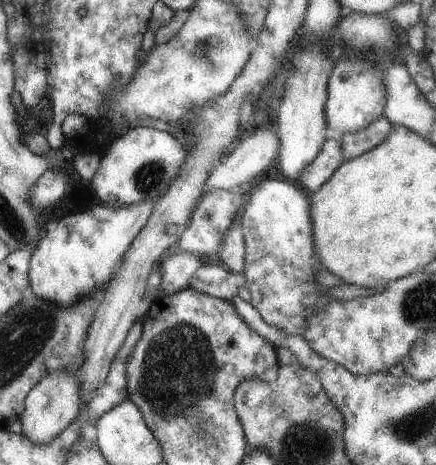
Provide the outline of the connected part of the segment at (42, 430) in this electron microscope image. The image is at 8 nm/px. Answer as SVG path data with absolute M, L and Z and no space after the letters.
M56 371L47 374L26 395L21 414L22 434L34 444L47 445L78 416L82 401L81 383L77 381L77 372Z

